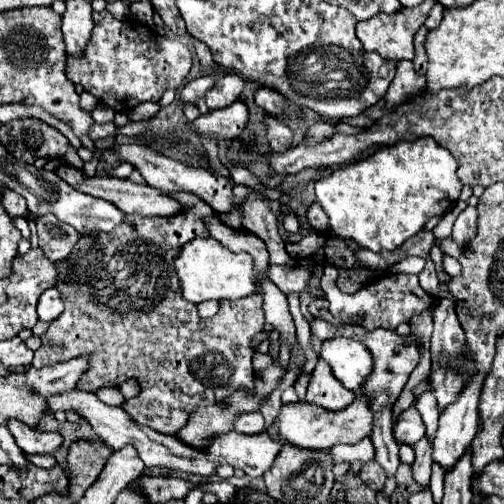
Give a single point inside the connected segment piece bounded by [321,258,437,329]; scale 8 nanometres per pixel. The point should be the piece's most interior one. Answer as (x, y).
(390, 300)

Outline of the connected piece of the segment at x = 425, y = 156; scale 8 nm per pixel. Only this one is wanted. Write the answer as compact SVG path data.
M419 137L339 167L315 183L315 195L337 237L353 239L371 251L393 251L417 235L431 217L443 215L457 201L461 183L455 171L457 161L445 147L437 145L433 137Z

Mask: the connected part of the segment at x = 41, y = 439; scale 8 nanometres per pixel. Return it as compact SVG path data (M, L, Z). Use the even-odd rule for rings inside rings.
M9 421L9 431L13 433L17 445L27 453L57 453L63 445L61 433L47 433L47 431L35 431L19 421Z

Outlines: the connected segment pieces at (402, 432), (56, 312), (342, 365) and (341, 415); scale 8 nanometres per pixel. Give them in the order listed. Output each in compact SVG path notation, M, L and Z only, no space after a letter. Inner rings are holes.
M415 407L403 411L393 427L393 435L397 443L417 443L425 435L425 425Z
M55 287L47 289L41 297L39 297L39 305L37 305L37 315L41 321L51 323L55 317L59 317L63 311L63 301L59 297L59 291Z
M333 337L323 341L321 359L329 363L333 375L351 391L359 391L363 379L373 367L369 349L365 349L365 345L359 341L351 341L347 337Z
M357 395L357 399L347 409L341 409L341 411L327 411L307 401L287 403L281 407L273 425L277 427L279 437L291 445L297 445L301 449L331 449L333 445L339 445L339 443L353 445L361 441L363 437L371 435L373 415L369 411L367 399L363 395Z

